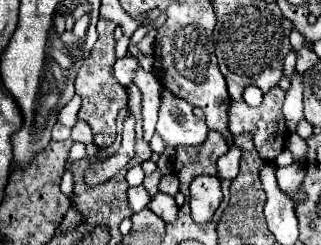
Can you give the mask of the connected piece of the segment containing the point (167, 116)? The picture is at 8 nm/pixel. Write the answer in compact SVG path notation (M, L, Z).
M166 87L160 89L160 115L156 131L168 147L202 145L208 135L208 127L194 115L194 107L186 99L172 95Z

